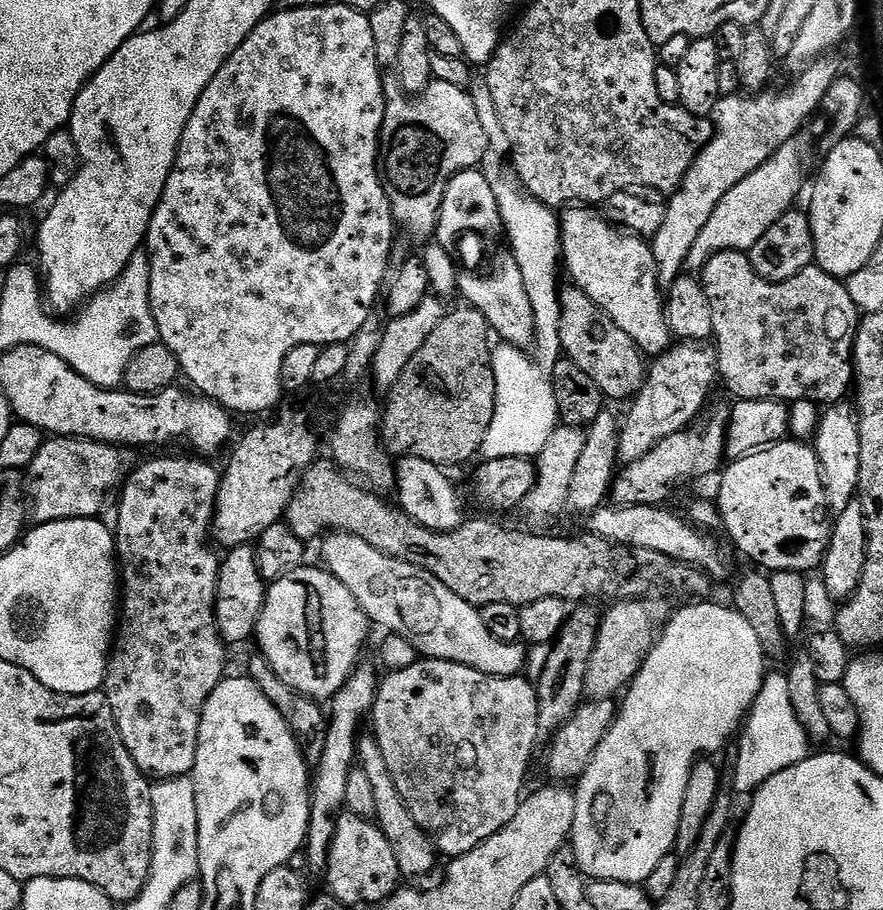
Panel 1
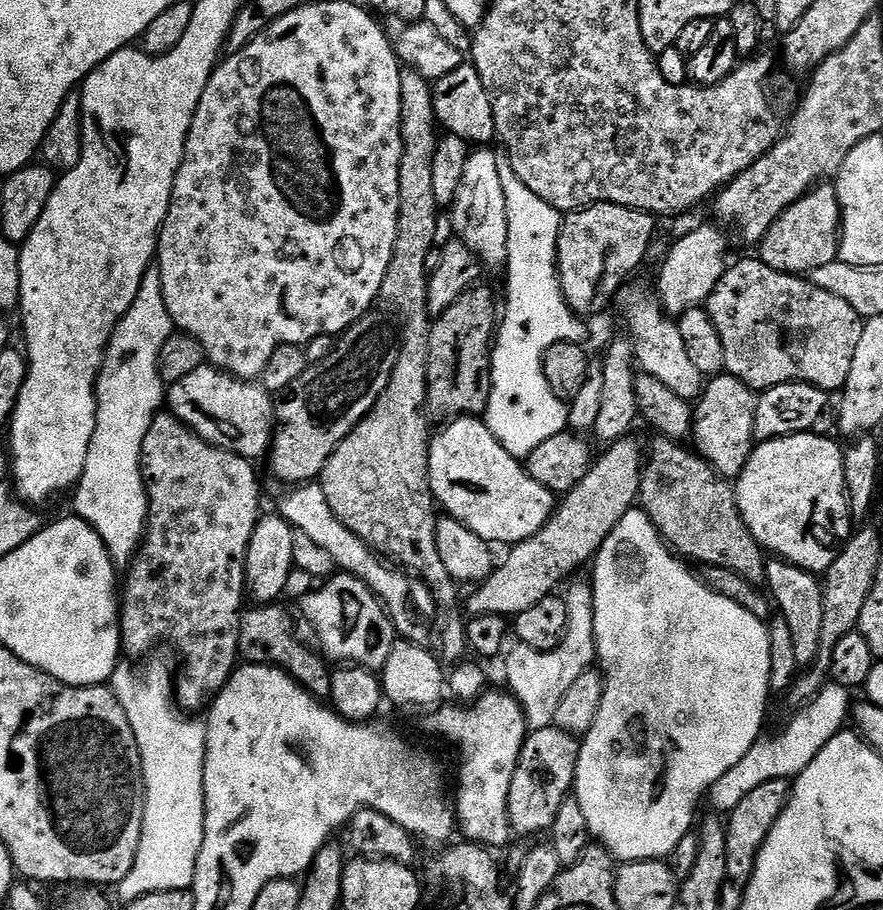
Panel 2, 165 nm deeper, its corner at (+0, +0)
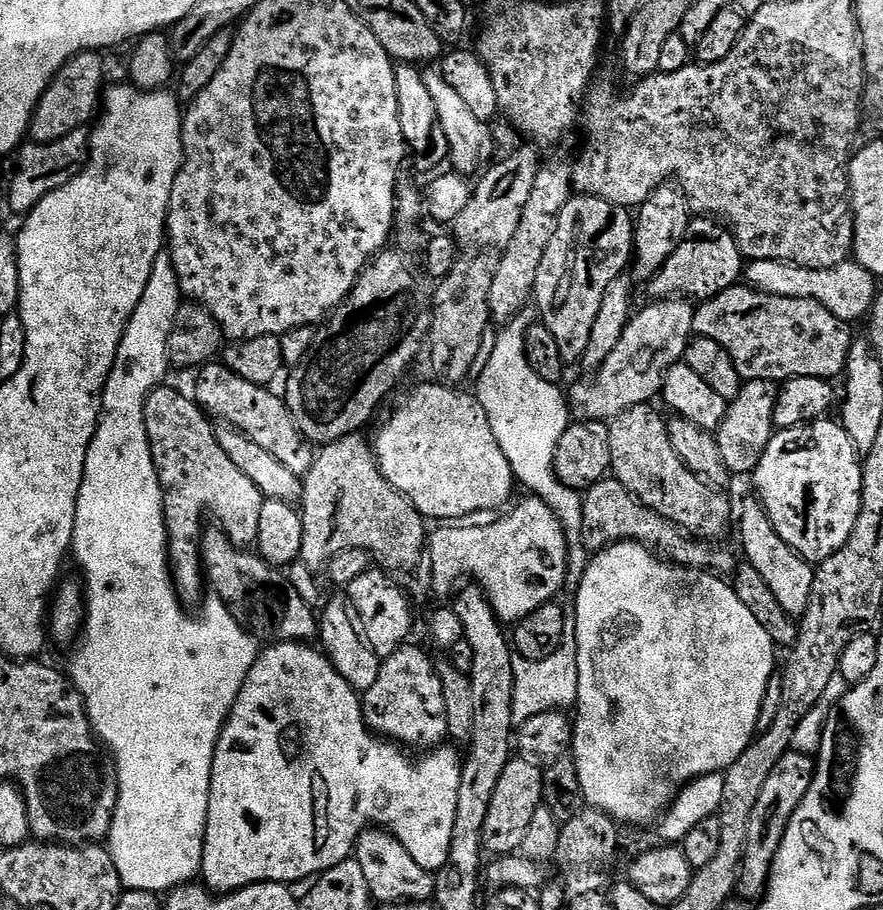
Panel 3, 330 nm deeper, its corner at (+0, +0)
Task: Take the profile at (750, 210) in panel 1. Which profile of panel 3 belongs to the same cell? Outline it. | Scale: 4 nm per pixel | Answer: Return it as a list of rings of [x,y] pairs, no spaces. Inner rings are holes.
[[[652,302],[649,308],[629,319],[618,346],[610,353],[610,358],[595,369],[593,380],[584,380],[567,393],[570,412],[577,421],[599,420],[611,422],[632,407],[642,407],[655,401],[664,387],[664,376],[674,365],[681,363],[694,336],[692,317],[694,308],[688,302]]]

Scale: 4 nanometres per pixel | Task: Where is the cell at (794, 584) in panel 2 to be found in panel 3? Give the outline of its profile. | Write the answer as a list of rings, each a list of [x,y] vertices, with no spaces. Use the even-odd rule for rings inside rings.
[[[751,498],[744,504],[744,509],[738,512],[738,528],[740,524],[740,544],[744,547],[747,563],[766,582],[766,586],[778,598],[778,606],[786,610],[786,614],[793,618],[803,617],[808,609],[812,583],[816,577],[813,565],[802,559],[796,551],[776,533],[770,518],[766,514],[759,499]]]

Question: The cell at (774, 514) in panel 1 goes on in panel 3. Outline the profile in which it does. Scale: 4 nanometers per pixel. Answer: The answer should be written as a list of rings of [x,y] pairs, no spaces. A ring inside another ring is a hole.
[[[821,418],[797,428],[782,428],[766,446],[754,473],[756,492],[774,530],[802,559],[819,562],[830,558],[845,544],[858,522],[862,502],[864,469],[861,453],[850,442],[844,425],[832,418]]]

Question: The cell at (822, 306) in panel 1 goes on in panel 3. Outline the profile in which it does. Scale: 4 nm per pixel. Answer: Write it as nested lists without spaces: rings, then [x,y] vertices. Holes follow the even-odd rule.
[[[748,286],[727,288],[712,300],[705,300],[695,309],[692,327],[697,337],[718,342],[730,354],[741,381],[770,380],[783,382],[794,378],[818,378],[831,381],[845,371],[848,351],[854,341],[845,325],[832,316],[816,300],[791,300],[781,296],[765,296]]]

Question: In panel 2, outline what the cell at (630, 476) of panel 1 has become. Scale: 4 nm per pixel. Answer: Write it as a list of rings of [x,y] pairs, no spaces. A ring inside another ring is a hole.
[[[713,376],[703,385],[692,413],[691,447],[717,476],[732,482],[746,466],[754,447],[754,408],[757,397],[736,376]]]

